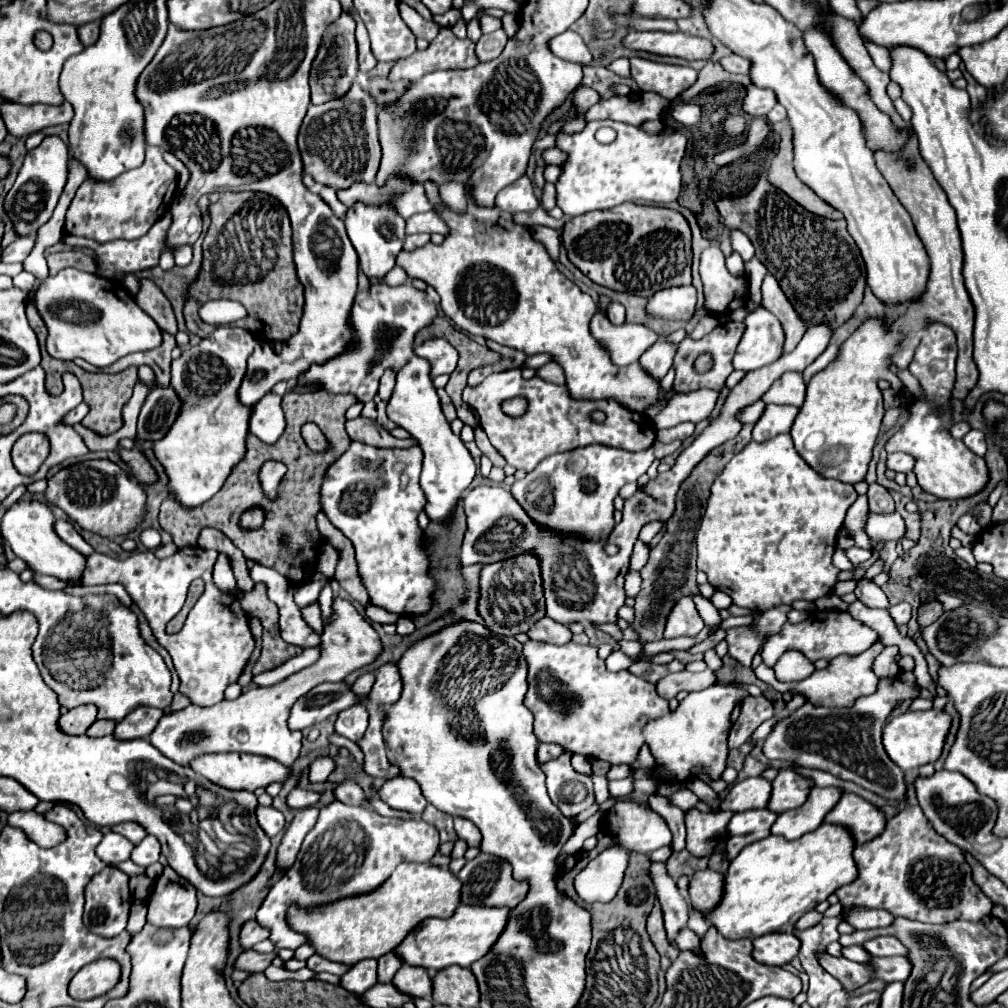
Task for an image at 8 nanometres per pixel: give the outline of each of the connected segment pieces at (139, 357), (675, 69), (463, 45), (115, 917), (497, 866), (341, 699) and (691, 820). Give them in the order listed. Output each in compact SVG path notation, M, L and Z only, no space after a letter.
M162 332L162 344L156 350L146 352L135 352L124 356L105 368L98 368L83 359L76 358L73 362L79 367L89 372L106 372L109 374L118 373L128 366L149 365L156 372L156 382L158 384L170 384L170 352L176 346L176 340L170 332Z
M630 58L632 78L644 92L656 92L668 100L674 100L682 90L696 82L698 72L688 66L658 64L642 58Z
M442 28L436 40L430 42L426 50L416 50L412 56L402 58L390 70L392 80L420 80L424 74L434 70L456 70L456 68L474 68L478 58L474 54L474 42L456 38L450 28Z
M106 866L104 870L92 876L92 880L86 884L84 894L86 894L84 926L92 934L100 934L104 938L118 936L126 928L126 920L128 920L128 912L132 904L132 898L128 896L128 876L114 866Z
M478 854L474 860L468 860L464 868L458 872L458 880L462 882L462 894L460 902L462 904L474 904L474 906L506 906L514 908L528 892L526 884L520 884L512 878L512 868L508 862L488 856L488 854Z
M338 682L338 684L318 684L306 696L296 700L296 704L292 706L290 716L288 716L288 728L290 730L310 728L310 726L326 720L330 714L338 714L338 710L345 710L346 706L352 706L352 704L364 703L366 699L367 697L364 700L360 700L357 696L352 696L350 686L346 686L344 682Z
M690 808L684 812L686 822L686 848L694 856L710 856L716 834L722 834L732 812L700 812Z

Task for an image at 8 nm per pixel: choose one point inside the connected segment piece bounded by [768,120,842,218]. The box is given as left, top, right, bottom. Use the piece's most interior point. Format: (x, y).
(781, 175)

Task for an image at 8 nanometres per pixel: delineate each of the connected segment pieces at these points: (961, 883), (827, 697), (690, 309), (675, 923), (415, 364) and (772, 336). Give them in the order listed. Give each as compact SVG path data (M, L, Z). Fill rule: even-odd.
M918 770L906 774L908 804L888 820L882 834L854 848L858 878L846 886L840 886L836 896L844 908L884 908L894 916L904 916L920 922L944 924L958 918L980 920L992 912L994 902L988 900L988 896L984 896L984 892L980 892L972 880L972 870L966 864L962 850L934 832L934 828L924 818L912 788L916 774Z
M874 642L868 650L864 650L862 654L856 654L856 656L836 656L834 660L830 660L830 664L824 668L824 670L814 670L806 680L802 682L794 682L794 684L782 684L776 680L774 676L774 670L770 666L766 666L763 662L757 667L754 672L760 680L764 680L766 684L774 686L776 690L780 692L786 692L786 690L792 690L794 694L804 694L808 702L816 704L816 706L848 706L852 704L852 700L856 700L858 696L864 696L864 694L872 694L876 690L876 684L878 684L878 676L873 672L872 665L876 656L884 650L884 644L882 642Z
M678 286L678 288L664 288L656 292L648 304L646 312L652 318L664 320L690 320L696 306L696 290L694 286Z
M652 864L652 878L656 884L656 894L662 904L664 912L664 924L668 932L668 942L676 946L674 938L680 934L682 928L688 924L688 902L682 898L680 890L676 888L676 882L666 874L664 864Z
M414 356L398 374L396 374L396 388L388 402L388 418L408 430L420 444L424 452L424 468L420 476L420 486L426 494L426 506L424 512L432 522L446 524L452 520L456 506L460 504L464 490L470 486L470 482L476 476L476 464L466 450L464 442L452 434L450 424L446 422L440 400L436 394L436 388L432 386L432 380L428 376L430 368L426 360L420 360Z
M762 306L744 318L744 336L736 348L734 370L752 372L772 364L782 354L784 332L780 322Z

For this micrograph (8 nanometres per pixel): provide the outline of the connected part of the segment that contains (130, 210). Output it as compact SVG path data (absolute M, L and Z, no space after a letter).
M146 146L146 158L140 168L124 172L116 180L90 180L86 178L68 212L64 222L66 234L76 234L90 238L94 242L110 242L116 238L134 240L144 236L150 226L166 212L168 208L168 190L172 196L176 192L176 170L162 160L162 150L156 146Z

